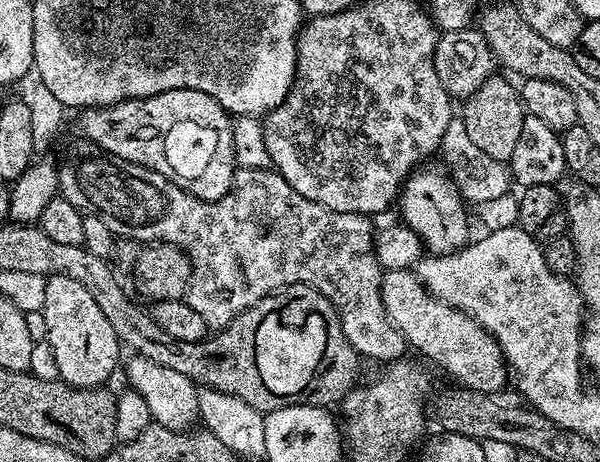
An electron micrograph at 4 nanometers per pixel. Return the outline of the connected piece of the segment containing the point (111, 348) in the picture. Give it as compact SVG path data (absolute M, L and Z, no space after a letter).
M56 273L47 277L41 312L47 323L45 340L52 347L52 355L56 355L59 378L76 389L105 386L118 365L120 342L88 287L76 283L76 279L70 279L68 275Z

